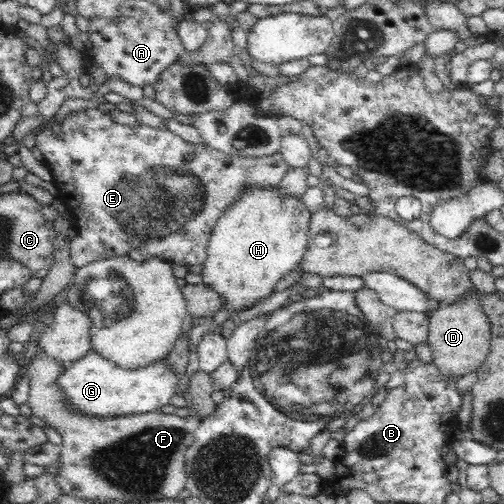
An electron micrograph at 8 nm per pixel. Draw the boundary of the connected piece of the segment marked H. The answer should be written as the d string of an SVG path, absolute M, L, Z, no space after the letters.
M254 184L226 206L211 232L208 256L203 263L203 284L214 289L224 299L224 308L236 311L248 310L269 298L276 284L295 268L303 258L310 238L311 212L301 201L300 194L285 194L278 184Z

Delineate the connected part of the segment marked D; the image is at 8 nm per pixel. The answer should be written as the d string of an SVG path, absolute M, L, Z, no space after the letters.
M472 288L453 304L441 305L430 316L427 343L434 364L444 376L462 376L474 372L490 354L492 330L478 293L476 288Z

